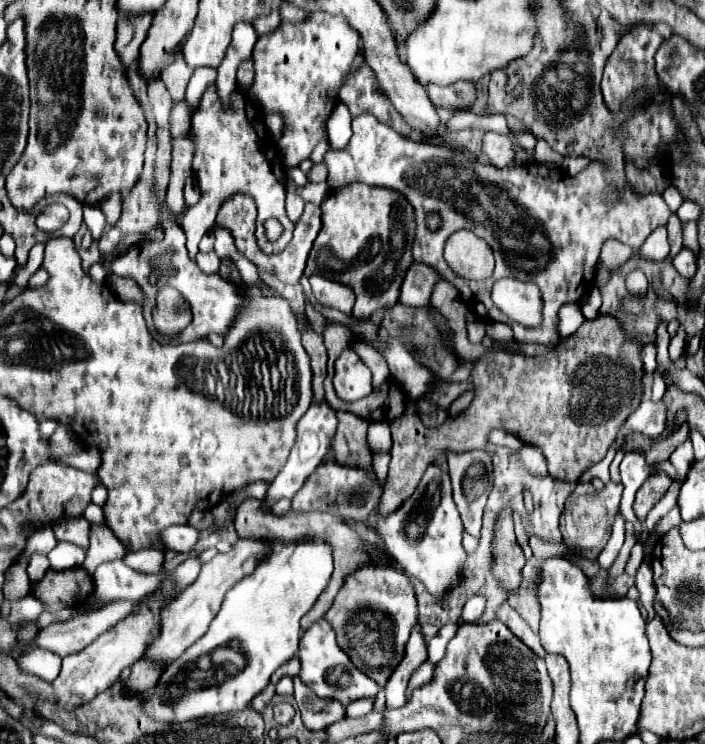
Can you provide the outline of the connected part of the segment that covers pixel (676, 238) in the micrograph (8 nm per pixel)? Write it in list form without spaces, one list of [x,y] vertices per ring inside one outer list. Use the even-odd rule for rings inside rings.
[[[676,215],[670,217],[668,221],[668,243],[670,243],[670,255],[674,257],[680,249],[682,249],[682,225],[680,225],[680,219]]]

